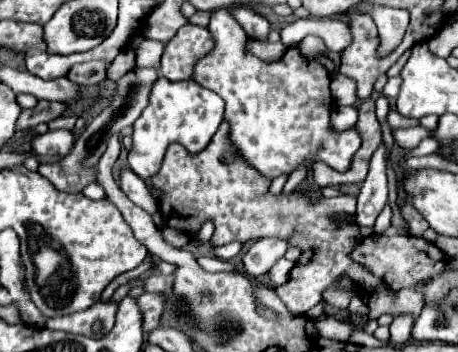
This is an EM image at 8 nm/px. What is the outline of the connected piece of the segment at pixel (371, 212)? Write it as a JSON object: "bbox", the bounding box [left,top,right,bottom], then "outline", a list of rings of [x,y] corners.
{"bbox":[356,142,388,226],"outline":[[[382,142],[370,158],[370,170],[358,194],[356,220],[360,226],[374,226],[374,220],[378,218],[378,214],[388,202],[386,160],[388,160],[388,148]]]}

